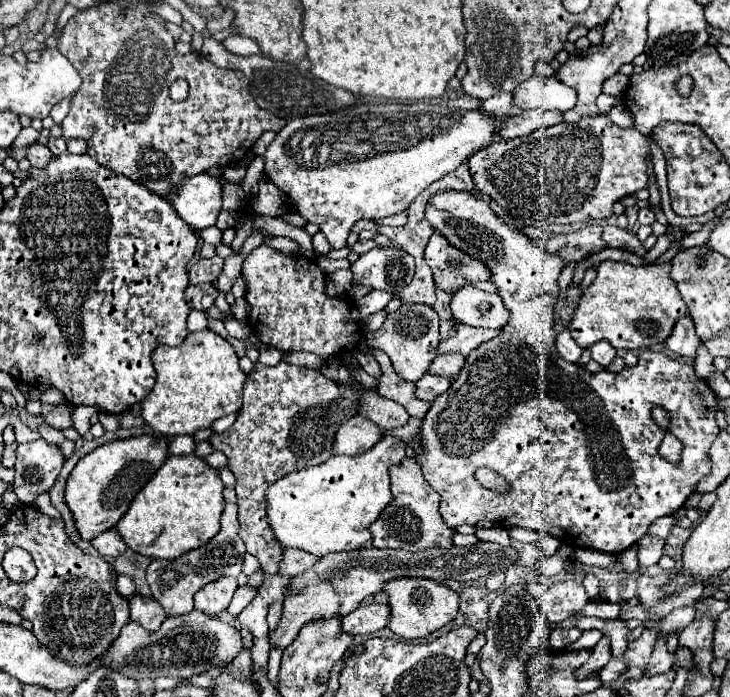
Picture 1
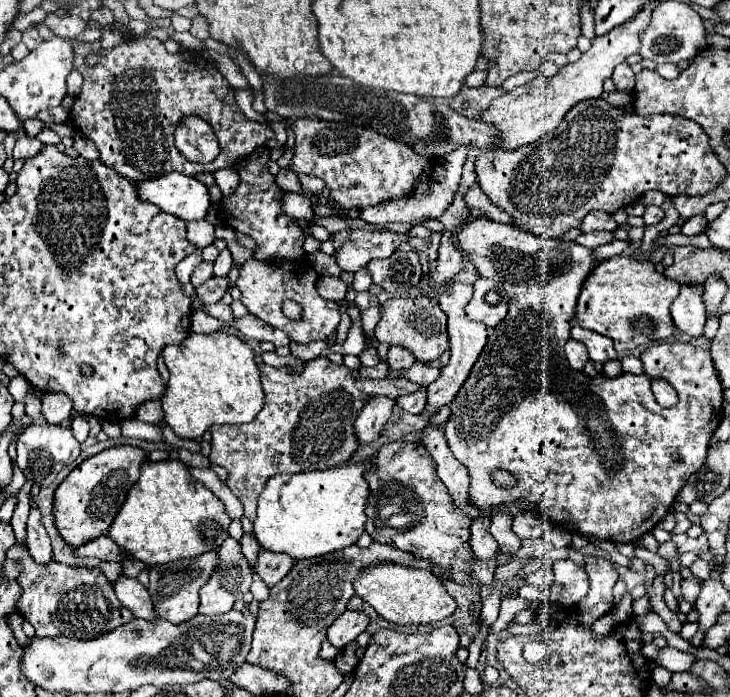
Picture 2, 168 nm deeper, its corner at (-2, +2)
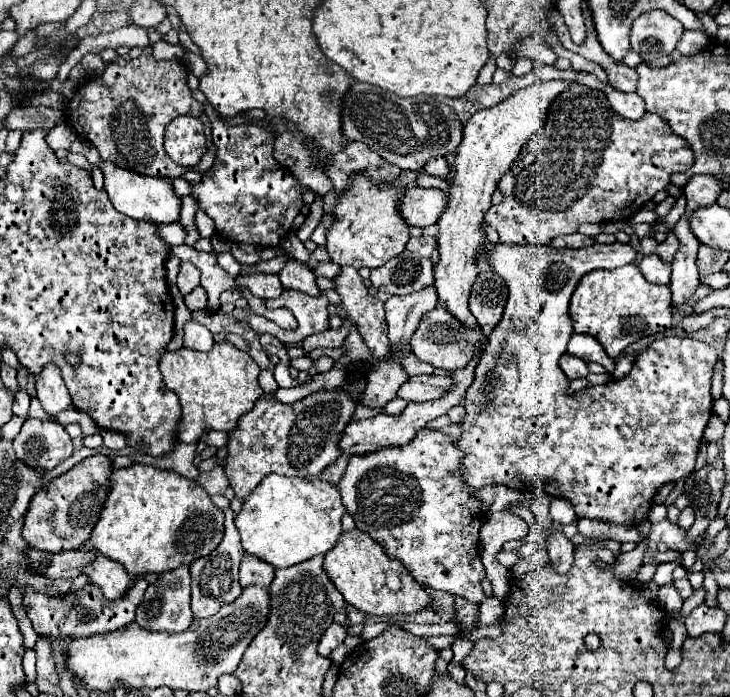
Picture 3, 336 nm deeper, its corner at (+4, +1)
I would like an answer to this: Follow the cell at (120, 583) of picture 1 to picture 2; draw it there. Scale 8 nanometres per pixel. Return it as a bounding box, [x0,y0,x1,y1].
[102,562,122,580]

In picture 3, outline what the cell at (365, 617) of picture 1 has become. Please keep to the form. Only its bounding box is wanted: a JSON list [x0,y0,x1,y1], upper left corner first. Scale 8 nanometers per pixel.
[318,623,346,657]

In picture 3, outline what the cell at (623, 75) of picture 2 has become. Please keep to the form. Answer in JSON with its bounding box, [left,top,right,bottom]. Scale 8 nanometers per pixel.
[604,59,638,93]

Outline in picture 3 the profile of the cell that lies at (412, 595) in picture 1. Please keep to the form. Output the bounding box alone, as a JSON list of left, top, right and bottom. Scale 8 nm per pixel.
[324,529,430,615]

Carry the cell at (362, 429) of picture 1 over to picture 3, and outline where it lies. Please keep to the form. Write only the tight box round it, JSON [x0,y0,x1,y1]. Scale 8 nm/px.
[360,359,410,409]

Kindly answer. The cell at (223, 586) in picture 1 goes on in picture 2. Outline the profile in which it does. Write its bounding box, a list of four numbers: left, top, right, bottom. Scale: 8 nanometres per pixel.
[200,538,252,614]

